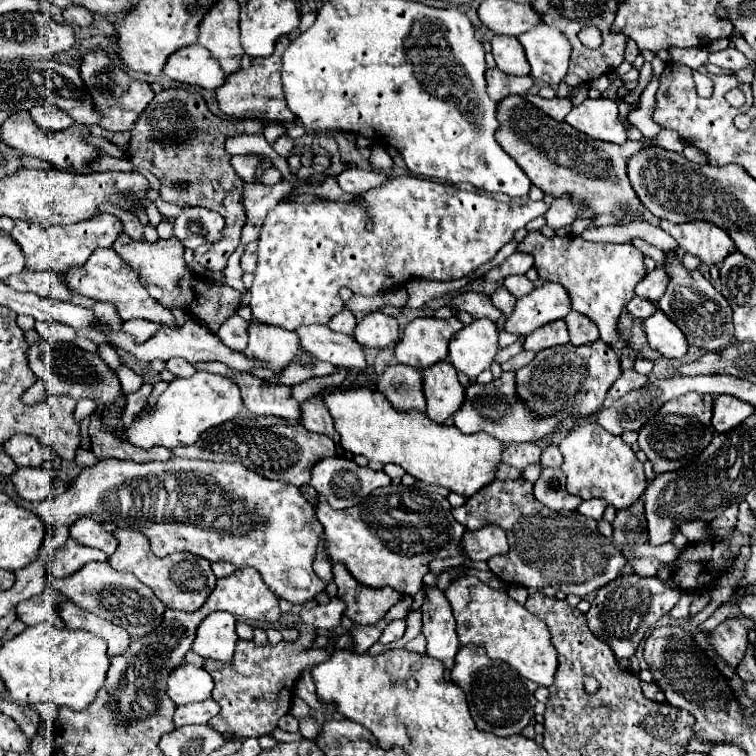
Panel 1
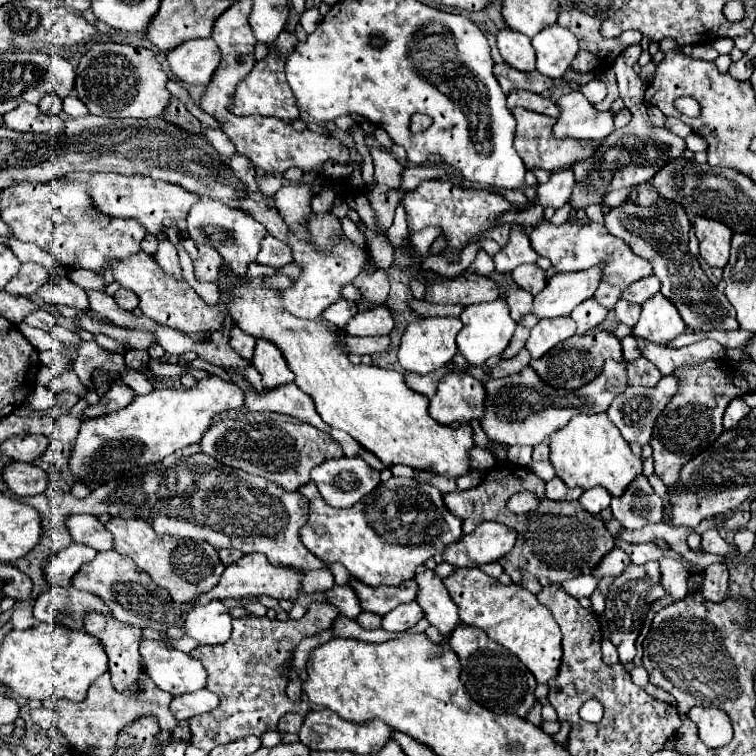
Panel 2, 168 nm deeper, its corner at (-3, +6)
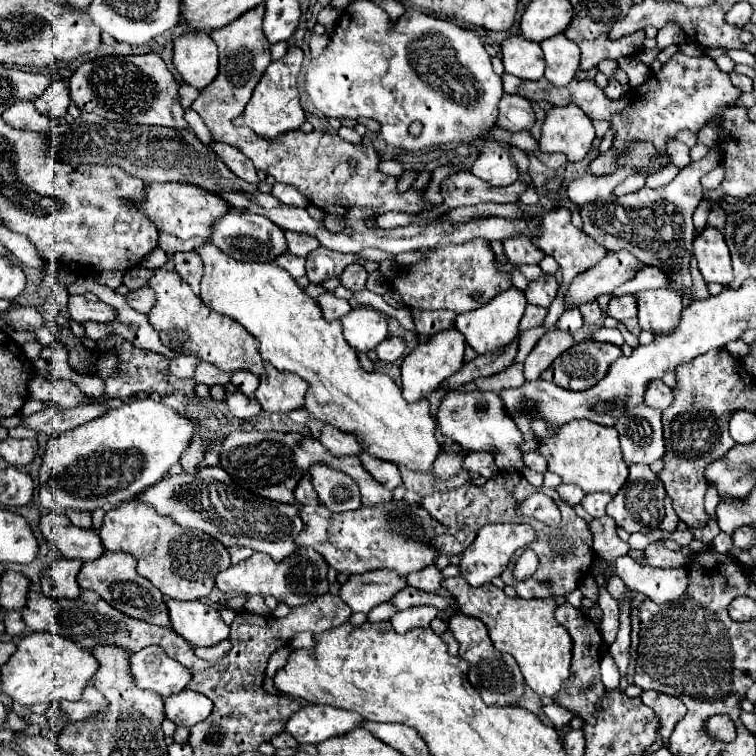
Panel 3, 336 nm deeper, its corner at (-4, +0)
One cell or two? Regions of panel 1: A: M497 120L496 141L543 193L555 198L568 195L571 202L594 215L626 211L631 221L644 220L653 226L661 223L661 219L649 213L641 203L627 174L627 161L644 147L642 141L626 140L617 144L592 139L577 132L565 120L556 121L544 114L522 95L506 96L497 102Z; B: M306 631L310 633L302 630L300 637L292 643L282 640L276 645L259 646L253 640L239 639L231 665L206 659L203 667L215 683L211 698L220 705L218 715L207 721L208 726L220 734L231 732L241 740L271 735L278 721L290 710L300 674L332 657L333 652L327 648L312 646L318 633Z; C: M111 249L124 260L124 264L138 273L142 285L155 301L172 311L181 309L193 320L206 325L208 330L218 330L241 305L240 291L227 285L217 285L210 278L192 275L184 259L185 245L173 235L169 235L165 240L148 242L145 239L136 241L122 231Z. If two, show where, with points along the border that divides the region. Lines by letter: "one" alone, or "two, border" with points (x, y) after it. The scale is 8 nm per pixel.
A: one
B: one
C: one

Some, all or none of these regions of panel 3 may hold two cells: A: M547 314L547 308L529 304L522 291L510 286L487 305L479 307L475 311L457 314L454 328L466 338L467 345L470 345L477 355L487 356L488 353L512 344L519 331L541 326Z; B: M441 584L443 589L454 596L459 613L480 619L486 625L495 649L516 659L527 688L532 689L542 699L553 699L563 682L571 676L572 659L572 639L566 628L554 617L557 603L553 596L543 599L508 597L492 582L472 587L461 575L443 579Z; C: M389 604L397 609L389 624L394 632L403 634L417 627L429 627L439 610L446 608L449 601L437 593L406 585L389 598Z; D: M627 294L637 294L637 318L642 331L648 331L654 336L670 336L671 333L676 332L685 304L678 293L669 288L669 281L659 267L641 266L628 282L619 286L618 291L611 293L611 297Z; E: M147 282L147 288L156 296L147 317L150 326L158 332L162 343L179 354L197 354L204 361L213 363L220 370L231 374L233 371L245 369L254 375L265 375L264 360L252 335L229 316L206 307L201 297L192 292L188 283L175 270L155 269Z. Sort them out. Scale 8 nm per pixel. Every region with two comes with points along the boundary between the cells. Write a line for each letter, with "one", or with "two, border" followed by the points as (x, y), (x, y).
A: two, border (529, 304), (523, 310), (517, 324), (519, 330)
B: one
C: two, border (438, 610), (434, 606), (418, 605), (397, 611)
D: two, border (668, 288), (653, 288), (636, 293)
E: one

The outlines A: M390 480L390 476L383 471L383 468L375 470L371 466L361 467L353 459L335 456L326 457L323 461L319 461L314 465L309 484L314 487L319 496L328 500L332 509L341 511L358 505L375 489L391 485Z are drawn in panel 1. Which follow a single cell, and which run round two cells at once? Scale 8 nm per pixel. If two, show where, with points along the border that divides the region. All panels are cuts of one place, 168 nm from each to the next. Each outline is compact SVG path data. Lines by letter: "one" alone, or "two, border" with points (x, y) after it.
A: one

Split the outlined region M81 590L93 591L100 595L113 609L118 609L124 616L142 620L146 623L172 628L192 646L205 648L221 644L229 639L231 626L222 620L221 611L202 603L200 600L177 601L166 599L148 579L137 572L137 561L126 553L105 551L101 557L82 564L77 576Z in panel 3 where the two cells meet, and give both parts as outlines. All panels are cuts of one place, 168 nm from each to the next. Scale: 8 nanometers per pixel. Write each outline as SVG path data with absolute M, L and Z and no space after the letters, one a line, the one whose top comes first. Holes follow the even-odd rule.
M105 551L101 557L82 564L77 576L81 590L93 591L100 595L113 609L118 609L124 616L142 620L146 623L171 628L171 621L166 606L166 598L148 579L137 572L137 561L126 553Z
M166 599L171 628L192 646L205 648L229 639L231 626L222 620L221 611L200 600Z

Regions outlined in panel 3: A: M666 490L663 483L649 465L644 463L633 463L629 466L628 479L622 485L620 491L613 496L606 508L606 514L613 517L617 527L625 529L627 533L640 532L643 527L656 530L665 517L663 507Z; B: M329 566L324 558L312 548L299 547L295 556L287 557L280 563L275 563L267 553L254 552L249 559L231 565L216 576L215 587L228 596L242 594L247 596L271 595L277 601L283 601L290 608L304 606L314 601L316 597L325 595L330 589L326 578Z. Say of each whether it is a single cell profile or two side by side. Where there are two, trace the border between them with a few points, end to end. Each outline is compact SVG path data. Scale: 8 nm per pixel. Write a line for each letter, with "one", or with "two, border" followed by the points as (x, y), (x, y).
A: one
B: one

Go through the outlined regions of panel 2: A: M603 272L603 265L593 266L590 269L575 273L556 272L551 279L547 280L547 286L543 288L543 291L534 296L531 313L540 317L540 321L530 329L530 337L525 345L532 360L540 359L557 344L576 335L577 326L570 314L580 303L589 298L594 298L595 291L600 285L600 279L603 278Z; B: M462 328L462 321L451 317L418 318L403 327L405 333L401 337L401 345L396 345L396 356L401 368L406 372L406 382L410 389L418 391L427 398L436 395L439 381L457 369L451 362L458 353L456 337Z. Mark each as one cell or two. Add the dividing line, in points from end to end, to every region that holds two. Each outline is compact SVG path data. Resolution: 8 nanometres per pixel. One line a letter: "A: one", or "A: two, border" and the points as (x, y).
A: two, border (569, 316), (560, 315), (540, 319)
B: two, border (451, 363), (441, 366), (428, 374), (406, 373)

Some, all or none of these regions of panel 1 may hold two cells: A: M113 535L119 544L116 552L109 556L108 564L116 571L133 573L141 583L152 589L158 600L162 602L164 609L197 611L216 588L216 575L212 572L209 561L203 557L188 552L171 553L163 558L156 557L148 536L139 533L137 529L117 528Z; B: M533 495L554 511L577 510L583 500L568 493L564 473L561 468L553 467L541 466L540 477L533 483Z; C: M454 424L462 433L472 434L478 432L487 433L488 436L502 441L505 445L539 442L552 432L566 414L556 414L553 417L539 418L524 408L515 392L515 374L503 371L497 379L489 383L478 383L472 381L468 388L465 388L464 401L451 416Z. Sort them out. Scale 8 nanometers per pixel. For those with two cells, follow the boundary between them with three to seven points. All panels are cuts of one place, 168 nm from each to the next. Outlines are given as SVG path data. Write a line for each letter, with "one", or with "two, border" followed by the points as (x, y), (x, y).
A: one
B: one
C: one

